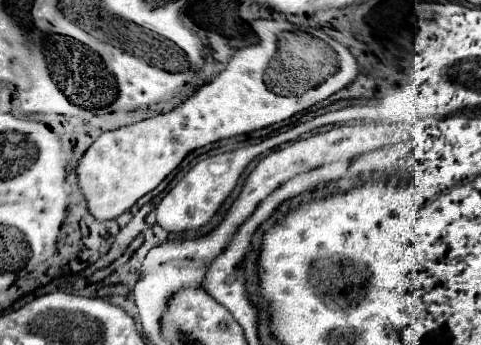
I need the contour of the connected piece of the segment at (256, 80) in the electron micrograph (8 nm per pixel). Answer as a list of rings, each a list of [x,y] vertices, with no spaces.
[[[257,19],[251,27],[261,41],[257,45],[237,49],[227,67],[211,83],[199,87],[189,99],[169,113],[101,133],[99,139],[83,153],[77,165],[77,181],[87,201],[87,209],[97,221],[115,219],[131,209],[143,195],[153,191],[189,151],[289,119],[291,115],[347,87],[359,73],[359,63],[349,47],[333,39],[331,47],[337,51],[337,71],[333,71],[325,83],[317,83],[317,87],[309,87],[309,91],[299,91],[301,95],[277,95],[277,91],[265,83],[265,71],[277,53],[277,37],[285,31],[285,21]]]

